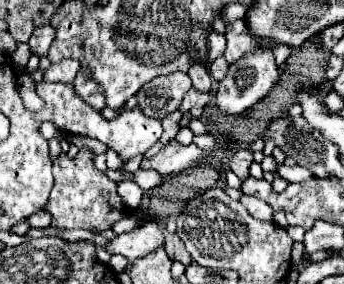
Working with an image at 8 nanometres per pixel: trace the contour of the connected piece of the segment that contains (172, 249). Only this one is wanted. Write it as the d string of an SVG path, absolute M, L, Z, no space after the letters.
M163 232L165 234L165 250L167 250L167 256L171 260L179 260L183 266L189 266L191 264L191 256L187 254L181 238L177 234L169 234L169 232Z

